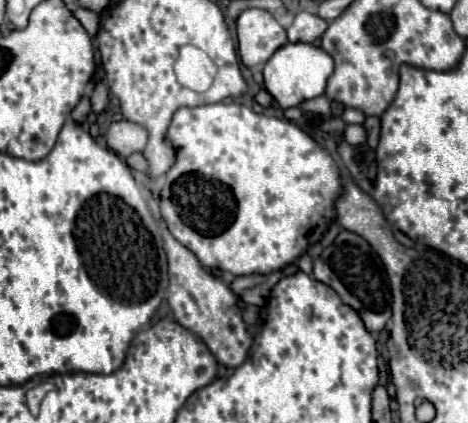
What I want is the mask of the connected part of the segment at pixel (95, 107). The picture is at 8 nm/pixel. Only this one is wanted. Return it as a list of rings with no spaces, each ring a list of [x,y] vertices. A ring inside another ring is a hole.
[[[104,81],[94,83],[94,91],[90,91],[90,101],[92,101],[92,111],[100,113],[106,103],[108,103],[108,87]]]

